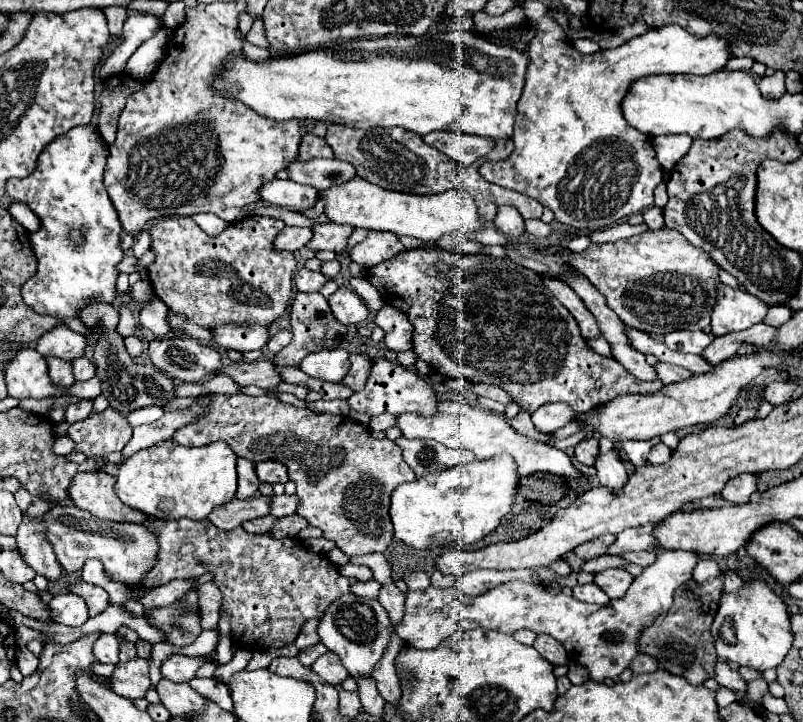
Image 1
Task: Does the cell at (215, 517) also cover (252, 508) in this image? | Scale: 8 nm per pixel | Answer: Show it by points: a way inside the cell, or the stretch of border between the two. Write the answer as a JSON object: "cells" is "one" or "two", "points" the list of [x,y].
{"cells":"one","points":[[234,520]]}

